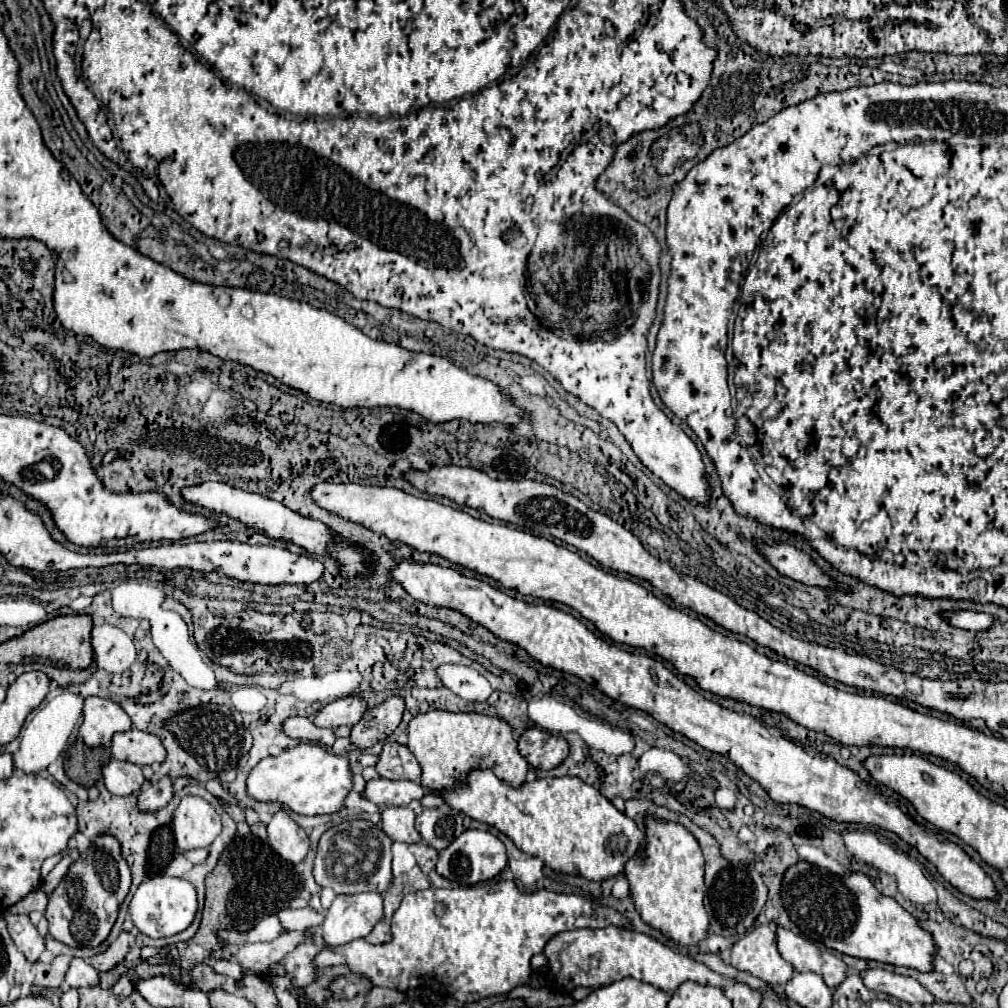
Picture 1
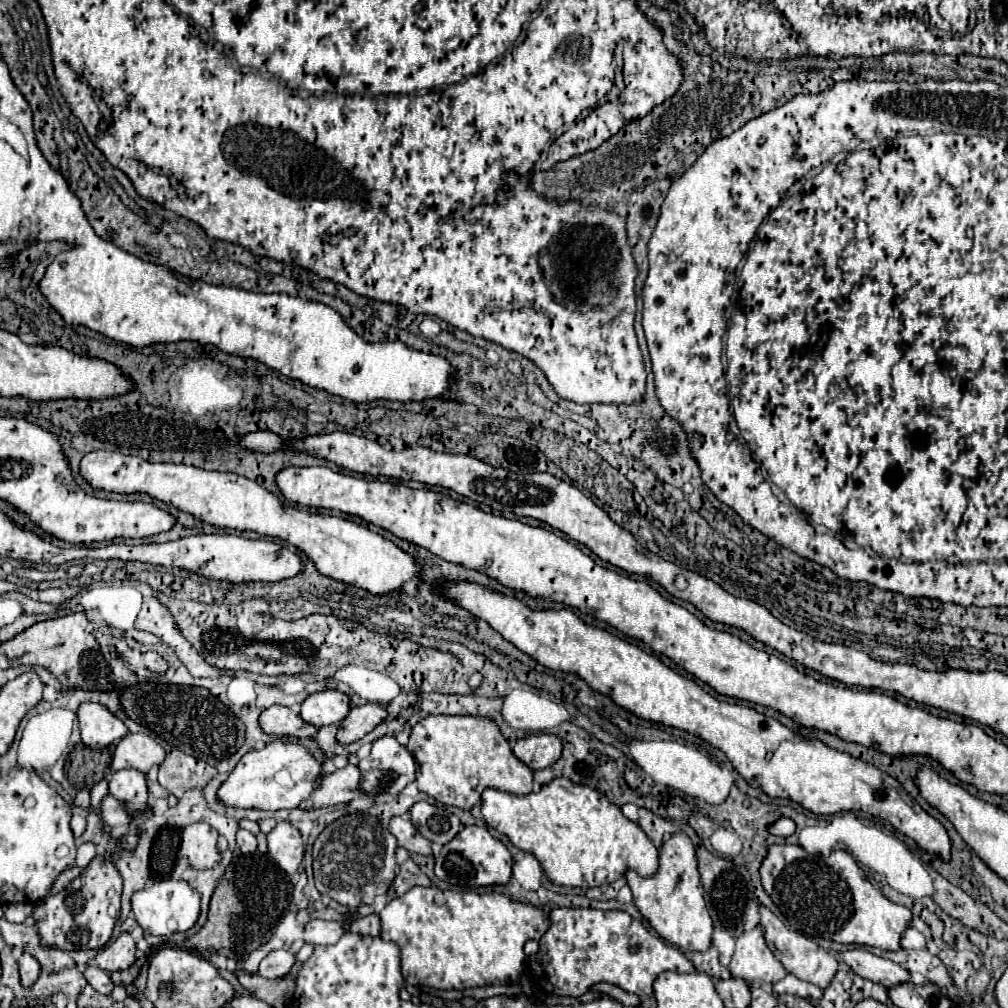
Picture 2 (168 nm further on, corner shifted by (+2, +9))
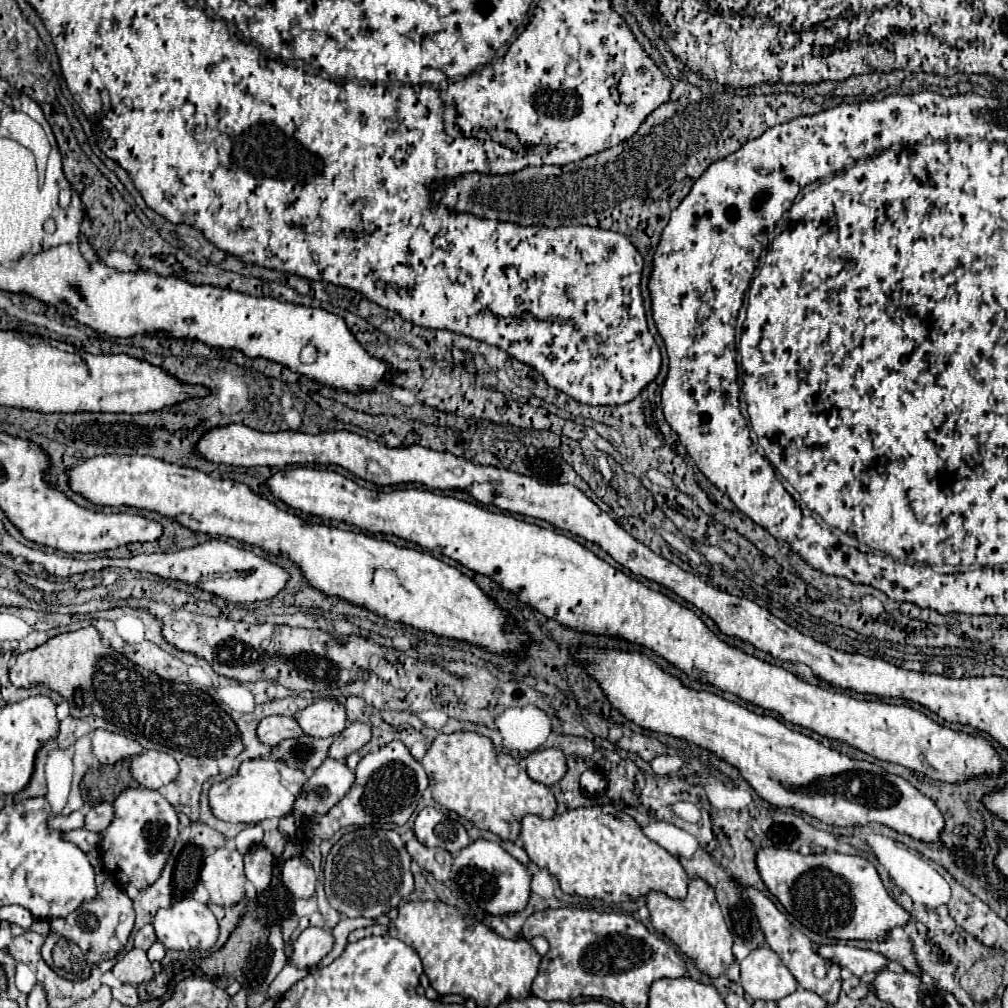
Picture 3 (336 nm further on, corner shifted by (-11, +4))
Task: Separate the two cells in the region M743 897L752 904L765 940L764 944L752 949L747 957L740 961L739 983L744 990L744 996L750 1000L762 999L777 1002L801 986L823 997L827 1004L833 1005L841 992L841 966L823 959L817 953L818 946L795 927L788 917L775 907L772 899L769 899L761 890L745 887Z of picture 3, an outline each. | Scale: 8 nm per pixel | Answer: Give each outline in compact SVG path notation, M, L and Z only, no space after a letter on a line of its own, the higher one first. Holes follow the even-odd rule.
M745 887L743 888L743 897L752 904L754 913L757 914L761 932L764 933L765 943L777 953L785 967L789 969L790 973L797 980L798 986L817 993L819 997L825 999L827 1004L833 1005L841 992L841 966L823 959L817 953L818 946L795 927L788 917L775 907L772 899L769 899L761 890L754 887Z
M768 944L752 949L740 961L740 986L750 1000L779 1001L798 987L797 980Z

